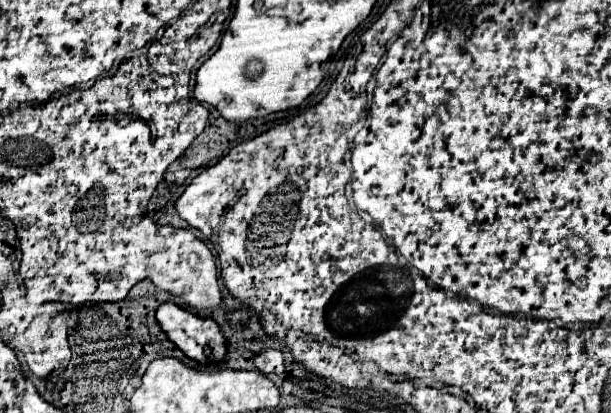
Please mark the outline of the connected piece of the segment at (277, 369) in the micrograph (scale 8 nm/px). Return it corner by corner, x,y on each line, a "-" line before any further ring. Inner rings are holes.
265,349
255,357
255,367
269,375
269,373
283,373
285,371
285,361
283,353
279,349

